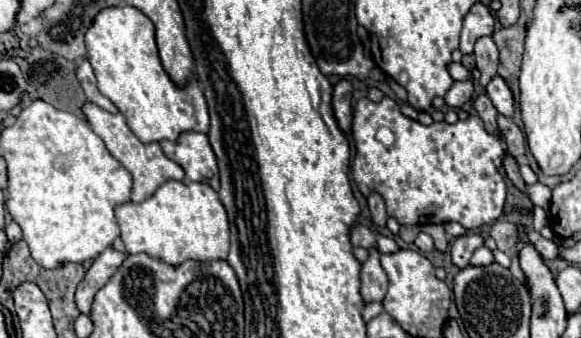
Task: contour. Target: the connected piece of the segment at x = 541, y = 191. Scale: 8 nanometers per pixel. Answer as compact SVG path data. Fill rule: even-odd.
M542 183L528 185L528 199L534 203L534 207L542 207L546 211L550 205L550 195L552 195L550 189Z

